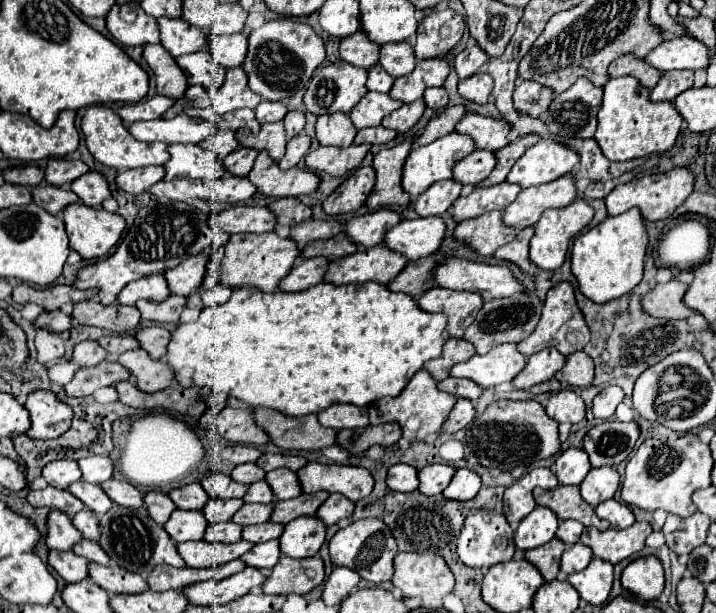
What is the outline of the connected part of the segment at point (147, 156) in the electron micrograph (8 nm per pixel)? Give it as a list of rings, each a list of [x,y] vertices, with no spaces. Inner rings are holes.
[[[92,105],[86,109],[86,115],[82,119],[82,133],[86,137],[86,147],[92,153],[92,157],[106,167],[114,167],[116,171],[138,169],[138,167],[148,167],[148,165],[164,165],[168,161],[166,143],[136,141],[130,135],[128,127],[122,123],[120,115],[106,105]]]

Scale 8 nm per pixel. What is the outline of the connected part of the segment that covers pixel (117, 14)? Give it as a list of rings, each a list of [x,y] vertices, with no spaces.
[[[140,3],[114,5],[106,15],[106,27],[122,45],[158,43],[158,23],[144,13]]]

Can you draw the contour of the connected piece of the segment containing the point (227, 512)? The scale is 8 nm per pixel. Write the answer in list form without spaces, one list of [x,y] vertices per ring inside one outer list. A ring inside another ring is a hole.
[[[210,499],[202,513],[208,523],[224,523],[230,521],[232,515],[242,507],[242,499]]]

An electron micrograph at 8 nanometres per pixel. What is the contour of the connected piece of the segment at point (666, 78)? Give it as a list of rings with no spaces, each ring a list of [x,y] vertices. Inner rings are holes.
[[[668,71],[662,73],[654,89],[650,89],[652,101],[674,101],[680,93],[690,89],[694,83],[694,71]]]

